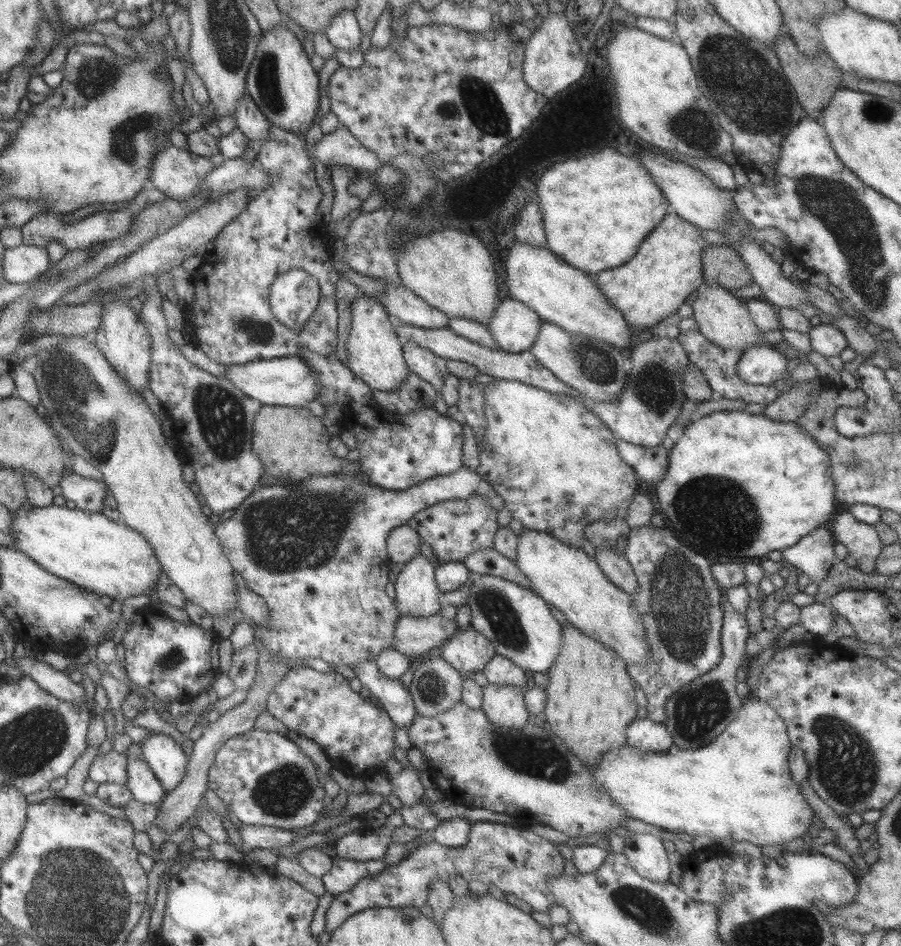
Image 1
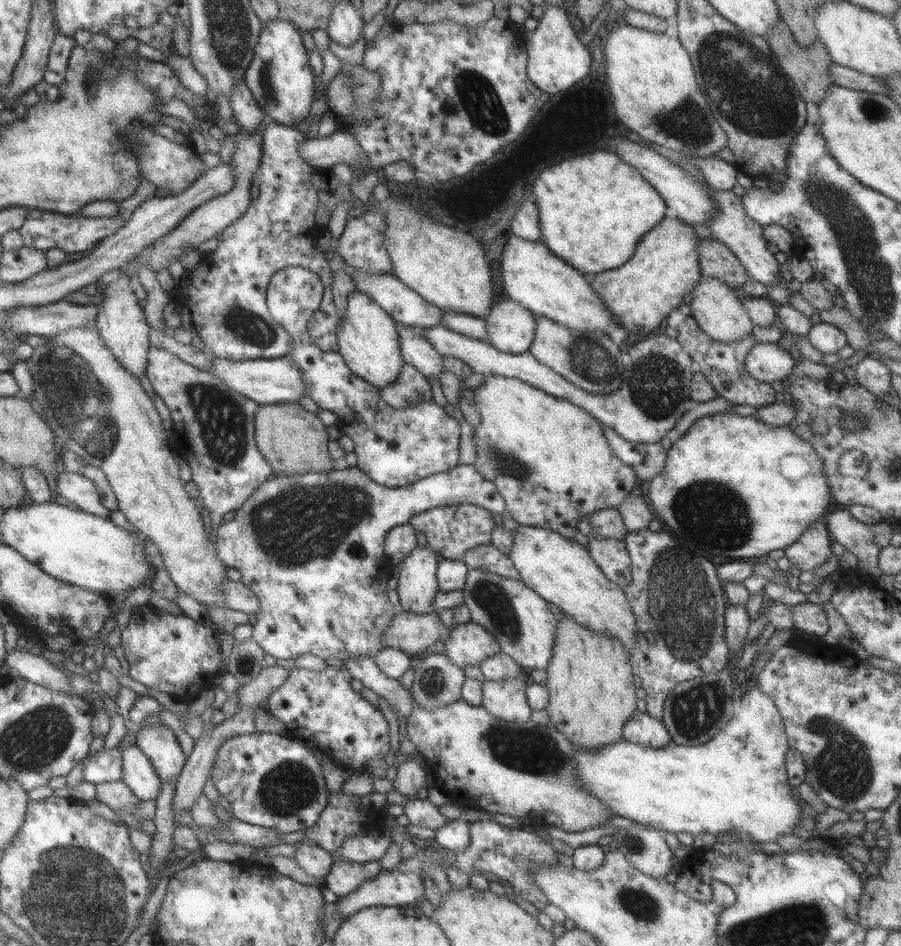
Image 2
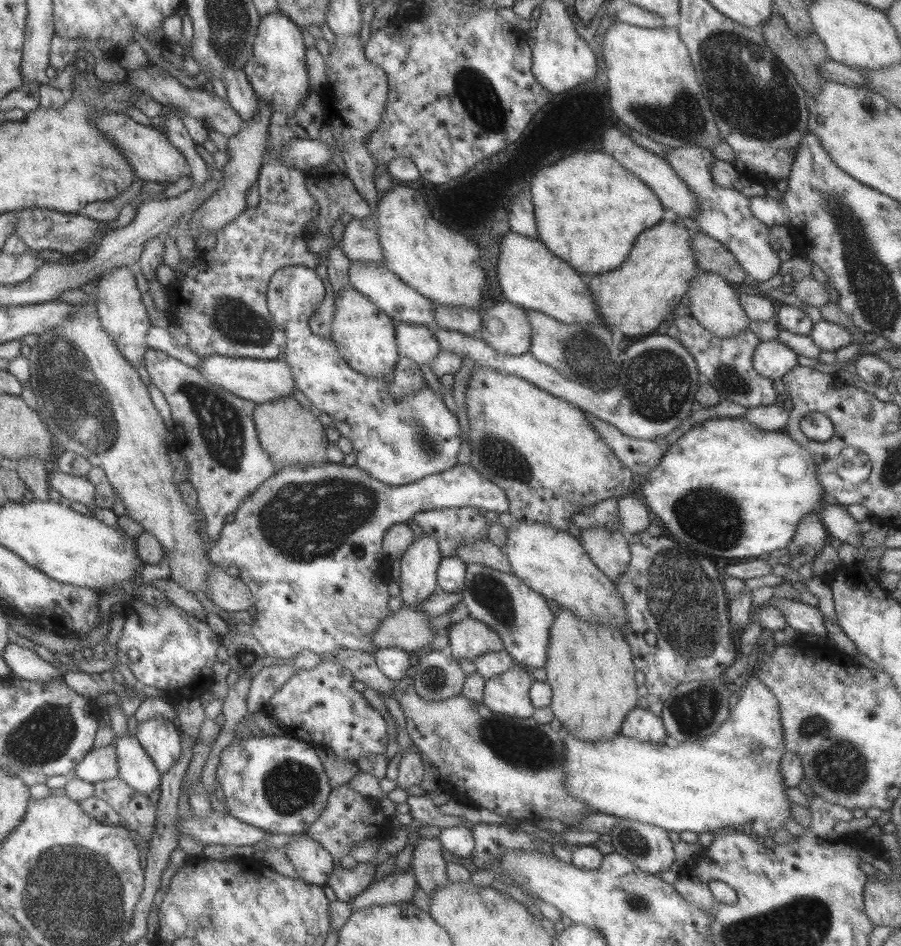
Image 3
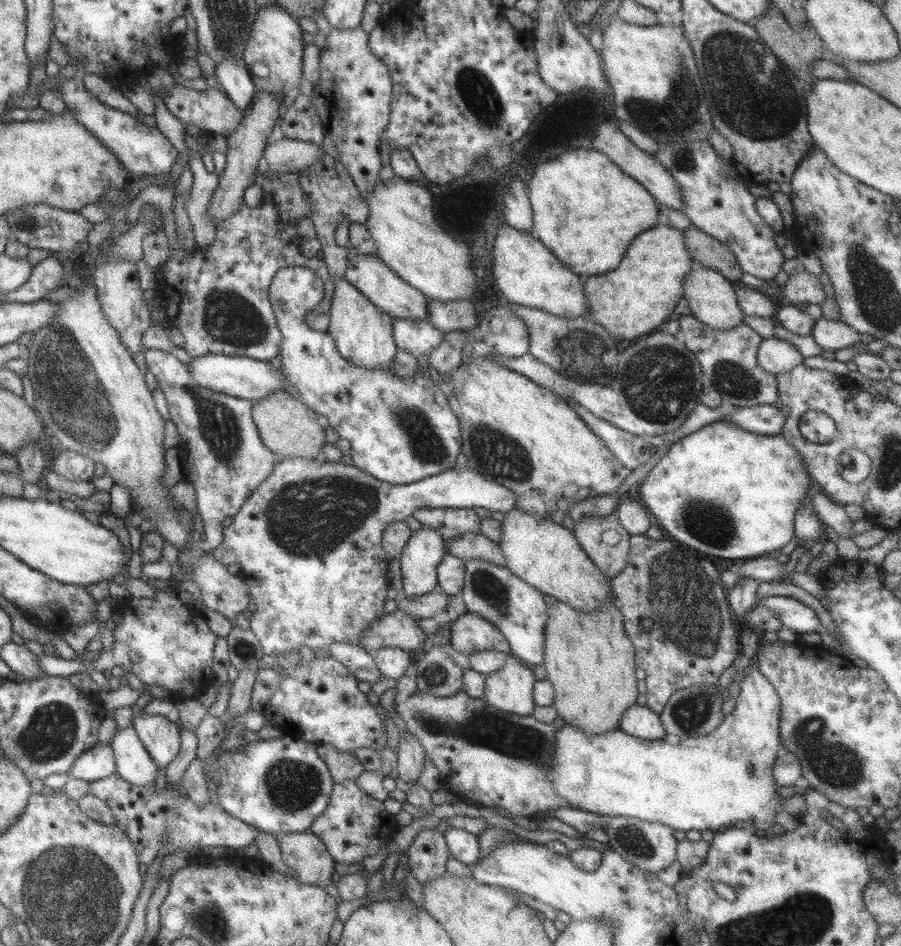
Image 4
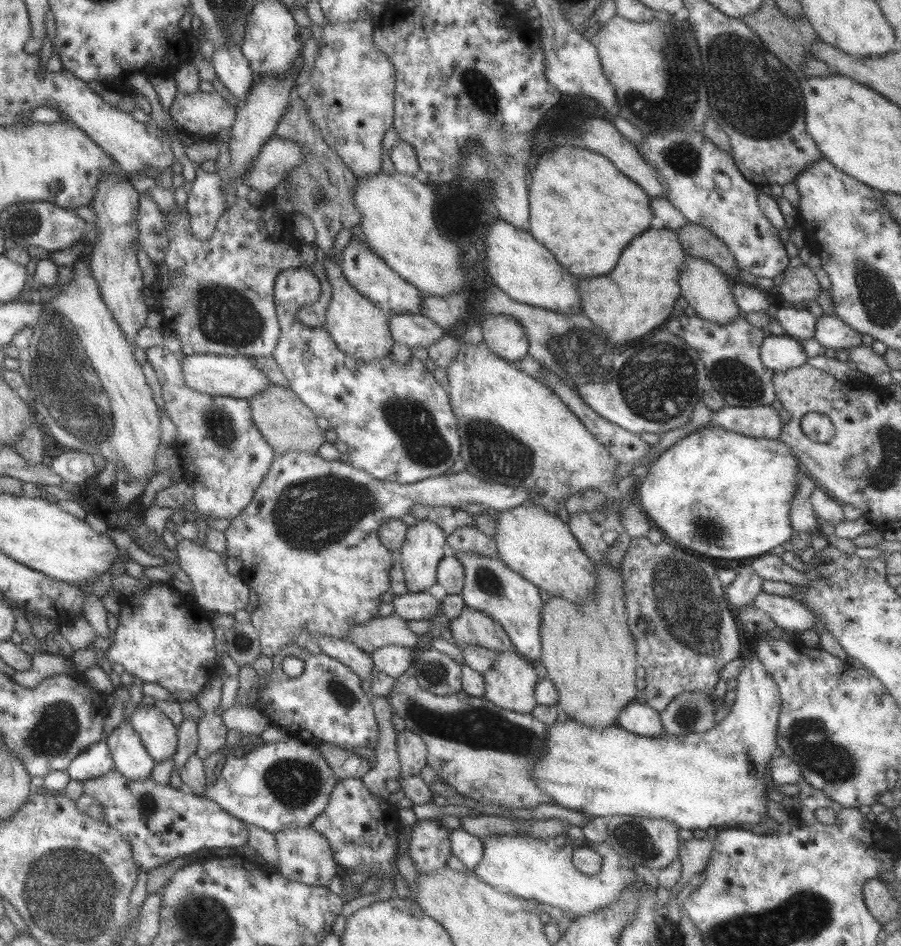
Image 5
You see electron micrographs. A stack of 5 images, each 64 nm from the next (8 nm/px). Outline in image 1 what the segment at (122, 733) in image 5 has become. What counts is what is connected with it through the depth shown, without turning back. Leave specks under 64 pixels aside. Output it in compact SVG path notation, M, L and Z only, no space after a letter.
M126 756L126 788L132 800L143 804L158 805L165 796L165 790L149 770L143 758L129 758Z

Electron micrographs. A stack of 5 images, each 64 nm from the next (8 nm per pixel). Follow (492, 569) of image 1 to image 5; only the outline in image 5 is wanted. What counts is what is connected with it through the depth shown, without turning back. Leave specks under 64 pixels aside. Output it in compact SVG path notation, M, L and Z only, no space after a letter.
M463 525L447 535L445 547L447 552L455 556L465 552L499 558L494 540L479 532L473 525Z

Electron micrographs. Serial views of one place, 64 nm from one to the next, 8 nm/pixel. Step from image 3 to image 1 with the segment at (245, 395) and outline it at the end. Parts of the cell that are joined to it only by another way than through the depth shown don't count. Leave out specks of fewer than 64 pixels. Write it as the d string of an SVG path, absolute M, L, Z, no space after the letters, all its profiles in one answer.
M298 355L253 360L245 364L225 365L224 380L262 405L305 407L309 401L315 400L318 390L318 381L308 367L309 364Z

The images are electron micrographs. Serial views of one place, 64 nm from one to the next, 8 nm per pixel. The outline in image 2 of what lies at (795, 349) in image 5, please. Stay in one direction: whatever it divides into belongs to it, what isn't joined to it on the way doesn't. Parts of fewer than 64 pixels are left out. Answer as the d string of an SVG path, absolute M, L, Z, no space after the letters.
M783 342L755 343L743 360L744 370L758 382L782 381L796 364L795 353Z

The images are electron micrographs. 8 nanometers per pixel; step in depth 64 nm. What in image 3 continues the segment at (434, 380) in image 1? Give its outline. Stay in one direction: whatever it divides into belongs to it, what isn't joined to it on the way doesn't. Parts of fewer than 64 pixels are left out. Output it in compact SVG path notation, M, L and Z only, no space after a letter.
M395 323L395 342L398 355L413 360L418 368L422 364L429 368L440 349L431 327L425 325Z

